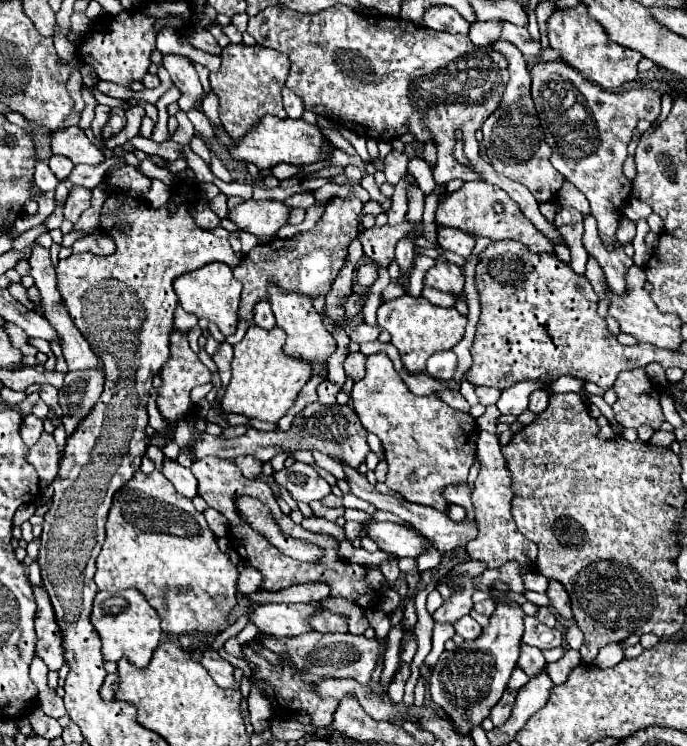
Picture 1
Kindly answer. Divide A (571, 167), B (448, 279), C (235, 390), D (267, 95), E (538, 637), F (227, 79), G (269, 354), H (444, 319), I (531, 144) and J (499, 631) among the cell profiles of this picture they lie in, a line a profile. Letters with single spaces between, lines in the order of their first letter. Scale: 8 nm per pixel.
A
B
C G
D F
E
H
I
J

